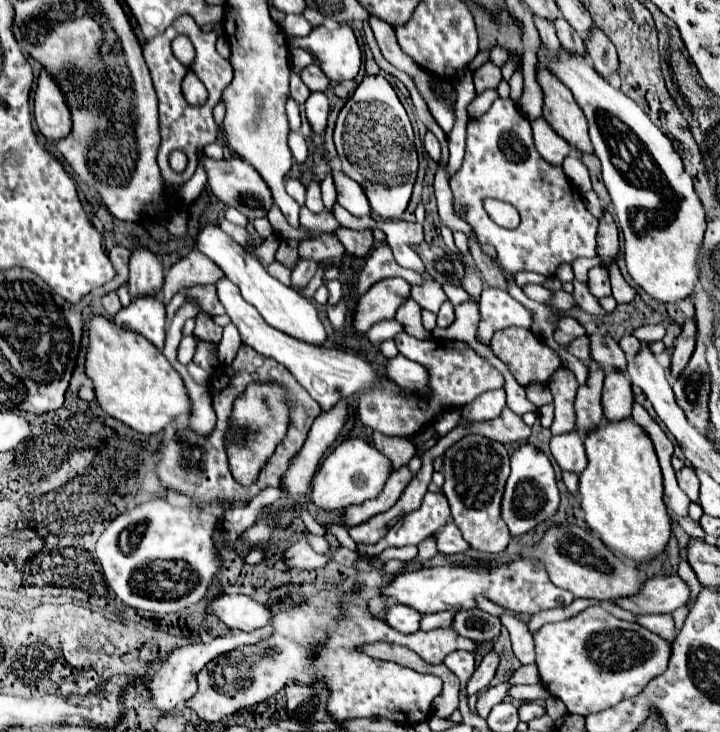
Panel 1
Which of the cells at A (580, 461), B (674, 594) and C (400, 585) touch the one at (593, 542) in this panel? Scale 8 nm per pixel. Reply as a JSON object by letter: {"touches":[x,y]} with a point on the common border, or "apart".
{"A":"apart","B":{"touches":[629,595]},"C":{"touches":[548,575]}}

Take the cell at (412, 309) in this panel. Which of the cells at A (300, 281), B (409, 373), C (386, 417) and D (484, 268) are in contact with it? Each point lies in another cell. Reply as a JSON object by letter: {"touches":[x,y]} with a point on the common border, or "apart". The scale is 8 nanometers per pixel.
{"A":"apart","B":"apart","C":{"touches":[416,337]},"D":"apart"}

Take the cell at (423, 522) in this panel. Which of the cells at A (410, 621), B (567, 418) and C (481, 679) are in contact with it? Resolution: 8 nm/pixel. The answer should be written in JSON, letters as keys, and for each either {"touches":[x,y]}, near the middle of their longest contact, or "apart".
{"A":"apart","B":"apart","C":"apart"}

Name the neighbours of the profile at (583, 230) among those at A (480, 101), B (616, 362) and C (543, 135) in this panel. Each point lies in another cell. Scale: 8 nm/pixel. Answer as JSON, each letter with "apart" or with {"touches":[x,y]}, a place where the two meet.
{"A":{"touches":[486,111]},"B":"apart","C":{"touches":[538,151]}}

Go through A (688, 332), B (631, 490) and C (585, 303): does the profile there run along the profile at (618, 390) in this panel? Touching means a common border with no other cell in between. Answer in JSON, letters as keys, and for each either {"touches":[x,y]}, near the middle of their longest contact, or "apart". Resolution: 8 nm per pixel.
{"A":"apart","B":{"touches":[616,421]},"C":"apart"}

